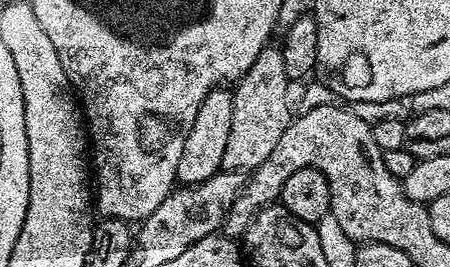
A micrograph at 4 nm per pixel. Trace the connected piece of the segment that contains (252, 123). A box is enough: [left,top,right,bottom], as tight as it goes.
[223,47,291,174]

